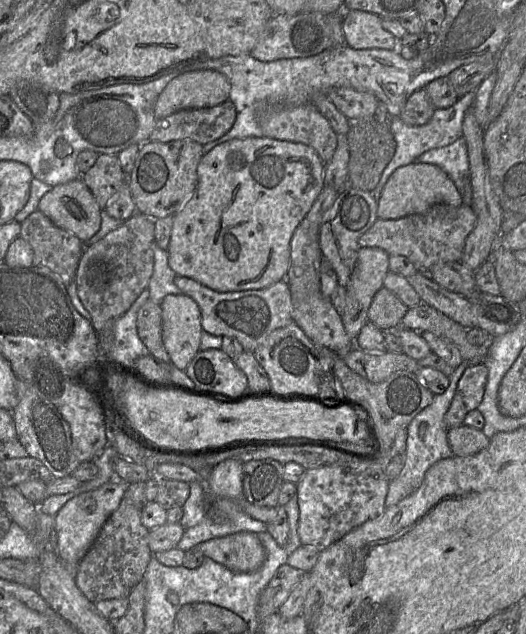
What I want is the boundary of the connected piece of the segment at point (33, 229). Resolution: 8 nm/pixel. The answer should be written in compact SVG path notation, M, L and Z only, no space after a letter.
M39 209L31 213L21 224L20 236L31 245L34 253L34 265L44 266L57 273L65 285L75 281L75 275L82 253L83 241L75 234L56 226Z

